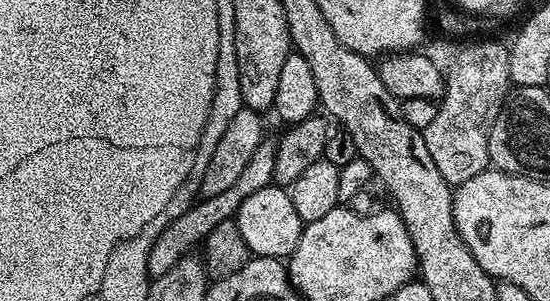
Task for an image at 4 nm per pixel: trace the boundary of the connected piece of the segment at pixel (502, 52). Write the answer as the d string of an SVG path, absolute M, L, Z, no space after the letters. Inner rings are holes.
M477 39L472 43L465 43L461 50L453 57L449 69L445 73L445 96L440 98L437 106L435 119L427 123L423 130L427 152L431 154L431 160L435 167L439 167L439 175L450 187L456 187L467 183L467 179L475 179L483 170L490 168L489 160L489 132L503 107L505 98L511 92L511 67L509 66L509 51L503 44L495 41L497 39Z

